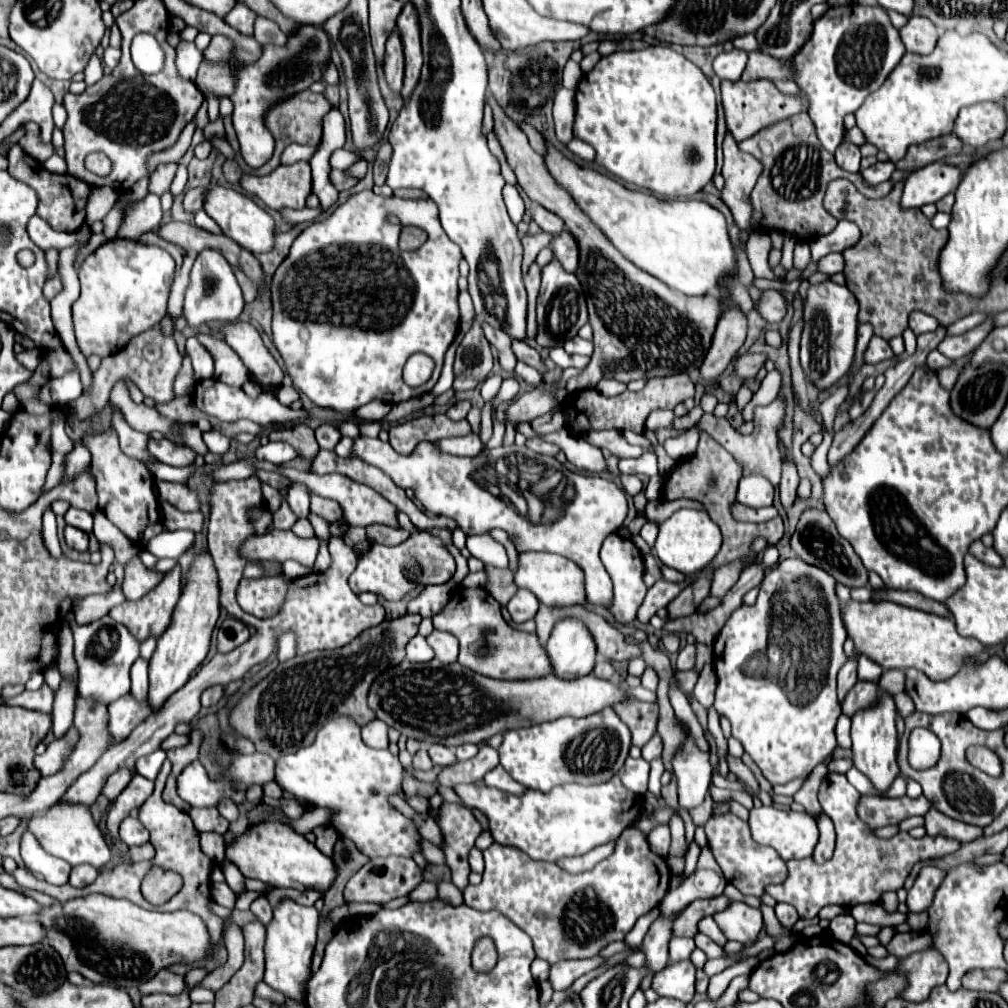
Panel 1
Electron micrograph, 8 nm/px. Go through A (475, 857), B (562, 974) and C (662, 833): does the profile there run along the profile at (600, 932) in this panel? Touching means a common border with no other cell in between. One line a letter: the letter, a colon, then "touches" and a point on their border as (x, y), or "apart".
A: touches (483, 862)
B: touches (573, 958)
C: touches (652, 849)

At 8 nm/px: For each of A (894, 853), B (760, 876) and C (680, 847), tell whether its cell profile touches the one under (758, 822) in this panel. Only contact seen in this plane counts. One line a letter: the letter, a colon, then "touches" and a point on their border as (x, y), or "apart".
A: touches (799, 858)
B: touches (764, 844)
C: apart

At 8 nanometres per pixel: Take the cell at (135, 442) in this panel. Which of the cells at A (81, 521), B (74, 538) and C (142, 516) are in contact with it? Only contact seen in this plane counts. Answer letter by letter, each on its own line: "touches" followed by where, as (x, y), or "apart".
A: apart
B: apart
C: touches (125, 452)

